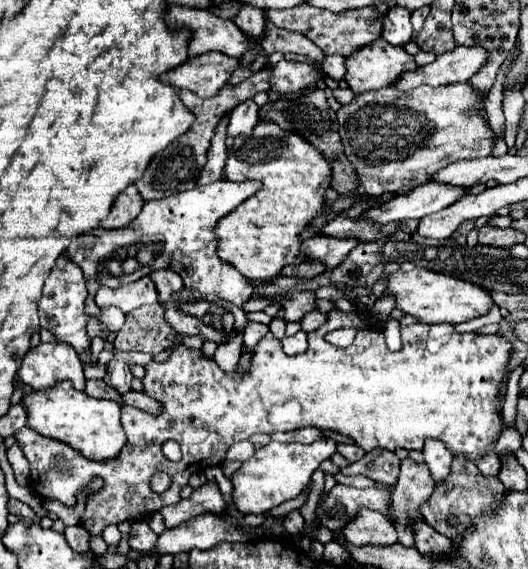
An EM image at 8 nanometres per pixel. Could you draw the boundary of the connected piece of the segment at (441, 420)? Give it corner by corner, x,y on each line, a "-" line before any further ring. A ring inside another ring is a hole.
332,309
328,313
328,319
322,327
308,333
308,351
302,355
288,357
282,351
280,339
276,339
272,333
266,333
262,341
258,343
254,357
252,357
252,371
248,375
238,373
224,373
218,369
212,357
202,355
202,351
188,349
184,345
178,345
170,359
164,363
148,363
146,375
142,379
144,391
158,399
164,405
162,415
150,415
144,411
138,411
134,407
122,407
122,427
126,431
126,447
114,461
90,461
78,451
74,451
66,443
58,443
56,439
38,435
36,431
30,431
30,427
22,427
18,431
16,441
22,447
24,457
30,461
30,477
36,485
32,485
34,493
42,499
56,499
68,507
76,505
74,491
84,487
94,475
100,475
106,485
100,493
90,497
84,515
82,515
82,527
90,535
102,535
106,525
118,525
128,519
142,519
148,513
160,511
164,505
174,505
180,501
180,489
188,483
188,477
194,471
200,471
204,467
204,443
206,443
206,467
218,465
224,461
226,451
232,447
232,443
244,441
254,433
274,433
274,431
294,431
302,427
318,427
336,431
340,435
348,435
356,441
358,447
364,451
374,449
388,449
394,451
398,447
404,447
408,451
422,451
426,439
440,439
452,455
474,455
474,453
486,453
490,445
496,443
502,429
506,427
502,421
500,411
500,399
498,393
502,385
506,383
508,375
508,363
512,357
512,343
500,335
478,335
474,331
458,333
454,325
442,323
430,325
418,323
412,315
406,315
400,319
402,349
398,353
390,353
384,343
384,333
380,329
362,329
362,315
360,313
346,313
340,309
-
340,327
356,327
356,339
350,347
340,349
330,345
324,337
326,333
340,329
-
174,439
178,441
182,453
184,453
184,469
172,471
172,461
162,453
162,443
-
158,473
170,473
172,485
162,495
150,489
152,477

